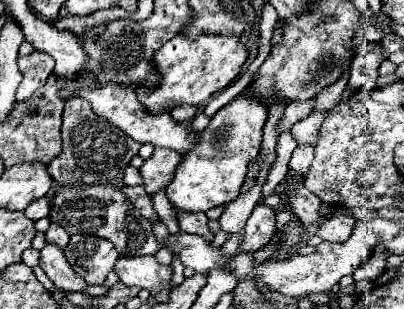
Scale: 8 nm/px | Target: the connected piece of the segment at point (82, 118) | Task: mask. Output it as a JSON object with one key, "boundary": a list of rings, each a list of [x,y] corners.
{"boundary":[[[75,97],[75,99],[69,99],[65,103],[65,109],[63,109],[63,131],[61,131],[61,137],[63,137],[63,151],[61,155],[57,155],[51,163],[49,163],[49,175],[51,179],[57,183],[57,185],[101,185],[101,183],[113,183],[125,165],[129,165],[129,161],[137,155],[141,143],[133,141],[131,137],[127,137],[119,127],[111,127],[107,119],[101,119],[99,115],[95,115],[89,107],[89,103],[81,97]]]}

